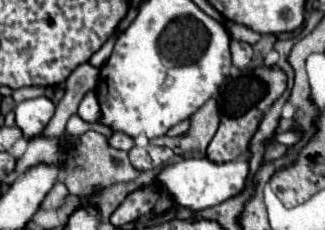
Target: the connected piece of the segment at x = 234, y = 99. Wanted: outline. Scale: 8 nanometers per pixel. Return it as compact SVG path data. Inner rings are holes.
M262 67L244 71L238 79L226 81L218 101L220 101L220 127L212 139L212 143L206 149L206 157L214 163L234 161L242 157L248 149L248 141L258 129L258 123L262 119L262 111L266 111L286 89L286 75L278 67Z

